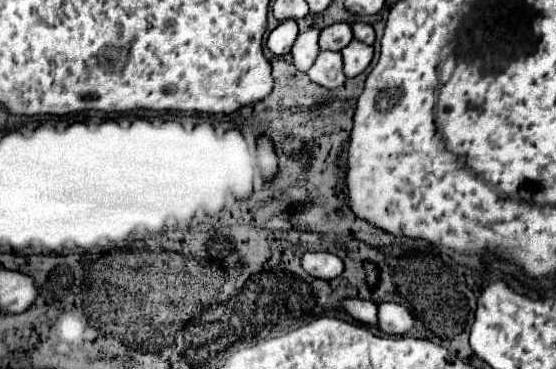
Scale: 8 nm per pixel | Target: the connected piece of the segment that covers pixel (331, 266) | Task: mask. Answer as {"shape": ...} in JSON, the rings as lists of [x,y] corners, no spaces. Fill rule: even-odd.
{"shape":[[[305,252],[301,264],[307,274],[323,280],[337,278],[343,272],[343,260],[329,252]]]}

